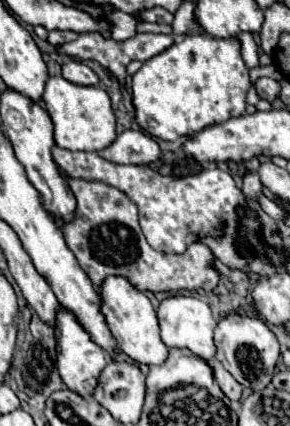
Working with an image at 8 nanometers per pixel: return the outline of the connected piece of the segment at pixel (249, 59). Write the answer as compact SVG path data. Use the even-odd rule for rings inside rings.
M240 33L238 39L242 41L242 59L244 63L252 69L252 67L258 67L260 63L260 57L258 57L258 45L254 41L254 35L252 33Z

